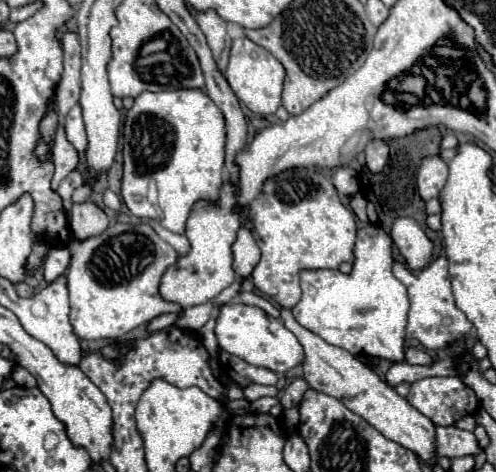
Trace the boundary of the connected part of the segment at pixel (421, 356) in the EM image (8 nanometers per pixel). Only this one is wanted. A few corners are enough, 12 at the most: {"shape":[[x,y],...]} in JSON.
{"shape":[[407,348],[405,360],[409,364],[431,364],[423,350]]}

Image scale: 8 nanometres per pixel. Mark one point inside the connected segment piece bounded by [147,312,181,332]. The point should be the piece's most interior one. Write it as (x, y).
(164, 321)

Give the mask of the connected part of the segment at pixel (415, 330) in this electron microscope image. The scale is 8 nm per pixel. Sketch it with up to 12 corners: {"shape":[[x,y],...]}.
{"shape":[[447,260],[393,274],[411,302],[407,338],[439,350],[471,322],[453,300]]}

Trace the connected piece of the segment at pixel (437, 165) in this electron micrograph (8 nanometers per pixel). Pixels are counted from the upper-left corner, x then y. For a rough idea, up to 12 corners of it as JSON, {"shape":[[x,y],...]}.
{"shape":[[427,156],[417,170],[423,200],[439,196],[449,166],[439,156]]}

